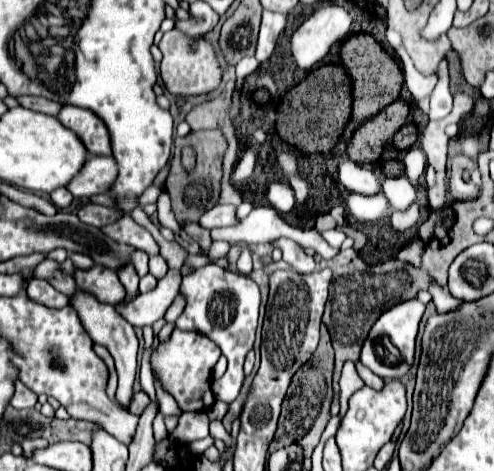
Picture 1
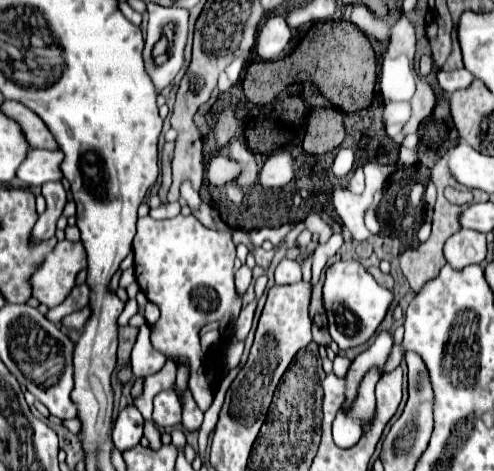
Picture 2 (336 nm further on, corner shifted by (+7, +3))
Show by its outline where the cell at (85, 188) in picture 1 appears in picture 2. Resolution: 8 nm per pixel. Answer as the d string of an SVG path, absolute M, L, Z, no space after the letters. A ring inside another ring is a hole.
M30 149L22 161L22 165L16 171L16 177L26 183L28 187L38 187L44 185L46 181L60 181L60 161L64 155L48 149Z

